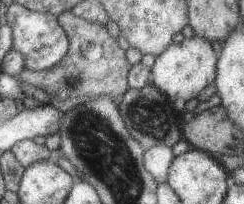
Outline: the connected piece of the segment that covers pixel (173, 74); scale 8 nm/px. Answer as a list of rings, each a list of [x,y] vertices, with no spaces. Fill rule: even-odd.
[[[194,35],[192,38],[185,38],[179,44],[170,45],[156,57],[154,66],[151,68],[151,83],[171,101],[174,102],[177,98],[181,98],[187,103],[193,98],[197,99],[201,90],[216,81],[217,62],[218,57],[211,42]]]

